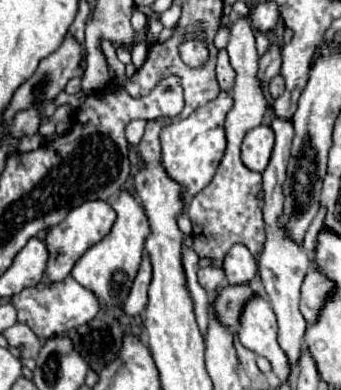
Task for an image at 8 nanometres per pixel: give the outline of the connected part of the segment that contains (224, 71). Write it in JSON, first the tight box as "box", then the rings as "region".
{"box":[217,49,235,91],"region":[[[221,49],[219,55],[217,55],[217,81],[219,81],[219,87],[225,89],[225,91],[229,91],[233,79],[235,79],[235,71],[233,71],[233,67],[229,65],[227,51]]]}

